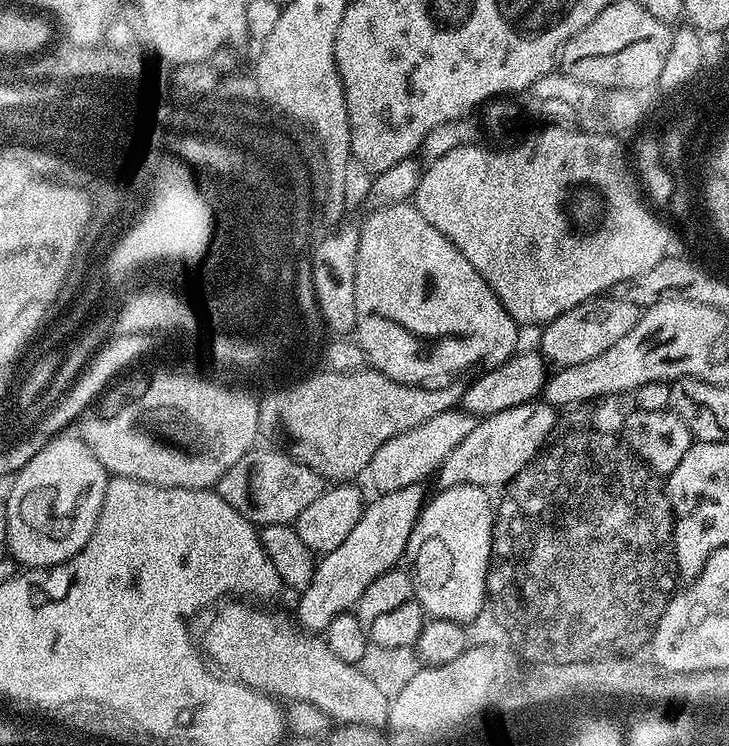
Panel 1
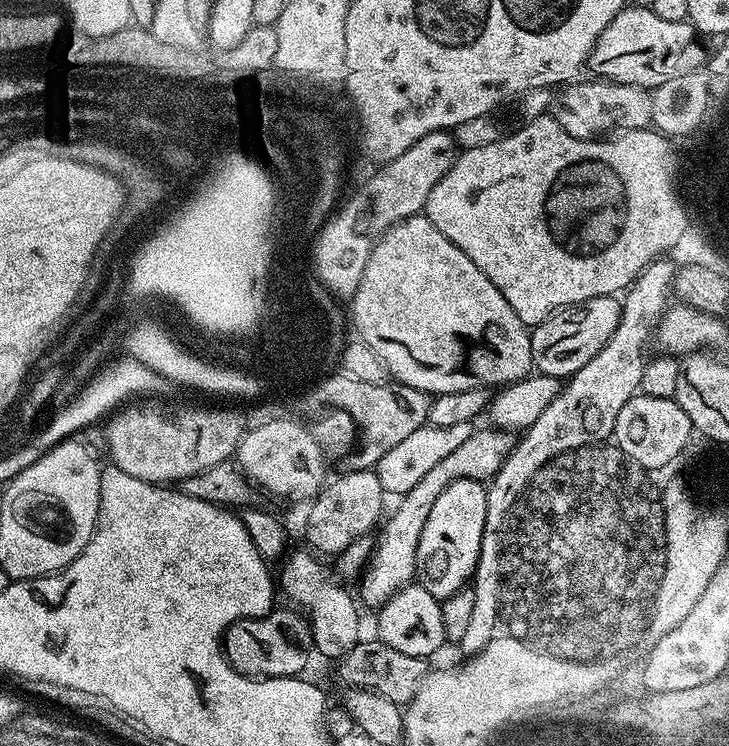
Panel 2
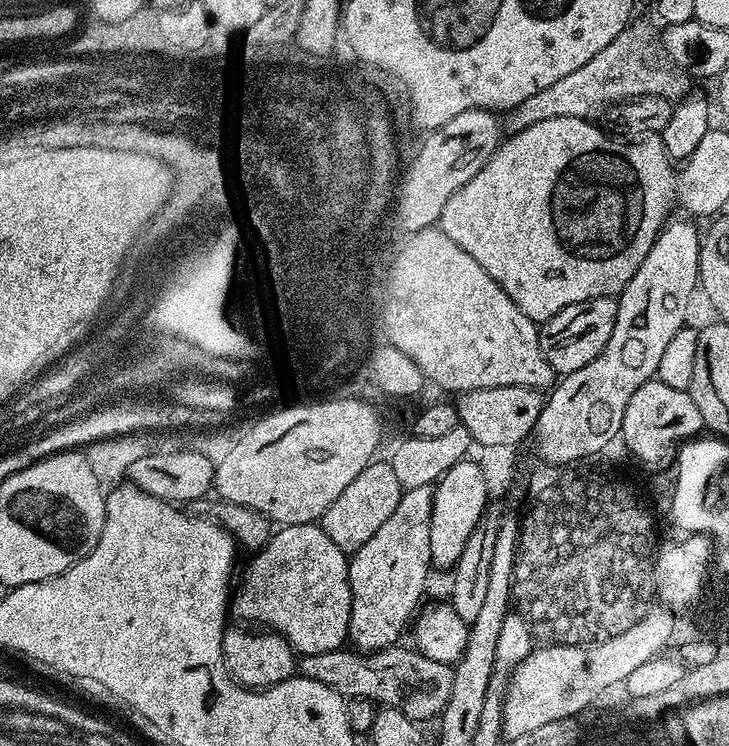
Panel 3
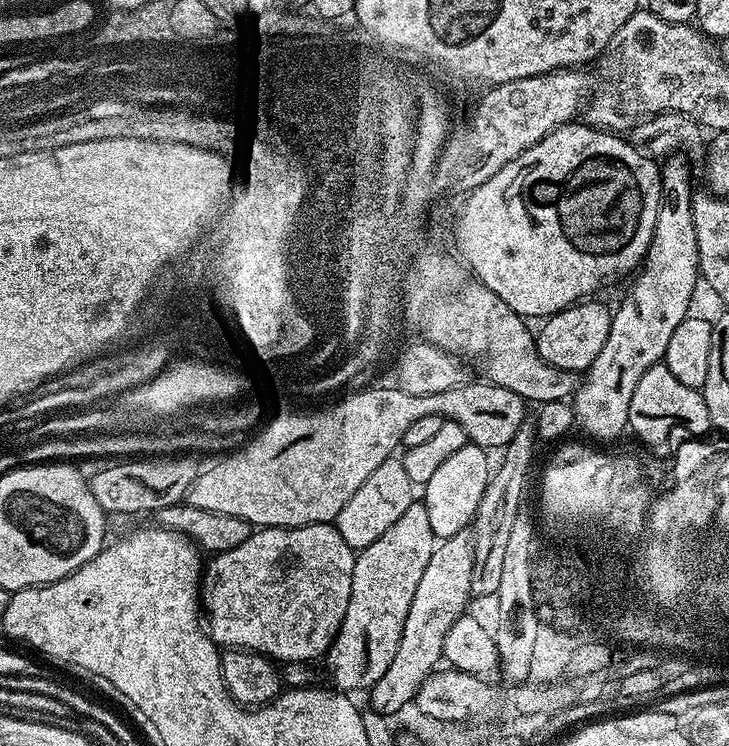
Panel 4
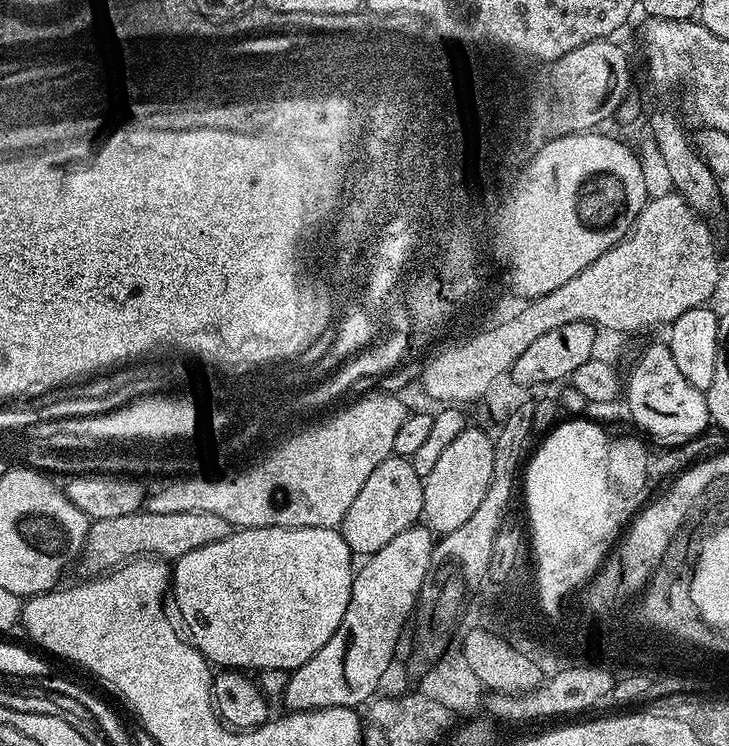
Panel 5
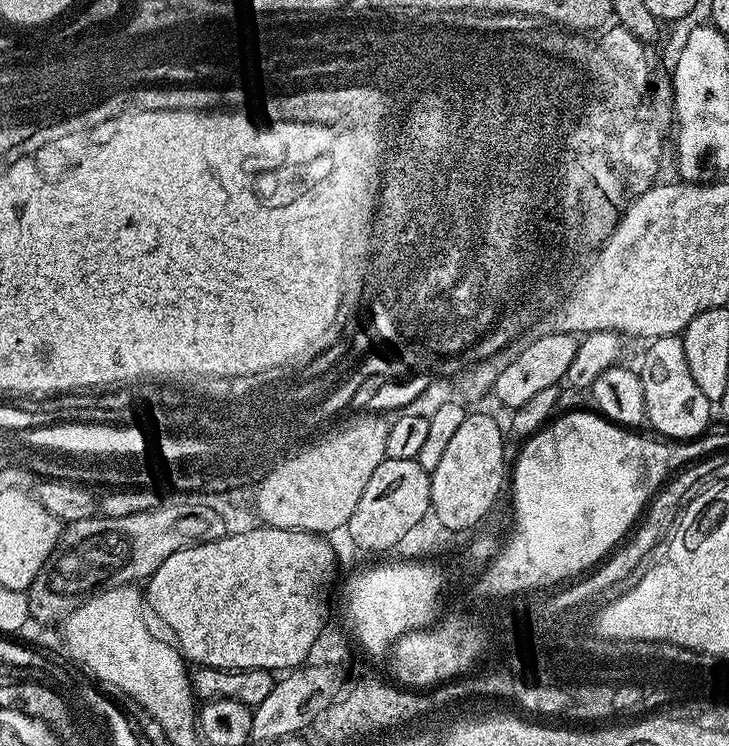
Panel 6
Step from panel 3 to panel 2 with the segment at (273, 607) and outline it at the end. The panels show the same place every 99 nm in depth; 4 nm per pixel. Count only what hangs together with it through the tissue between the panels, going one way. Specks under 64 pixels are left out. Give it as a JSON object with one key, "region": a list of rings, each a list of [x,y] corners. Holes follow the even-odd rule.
{"region":[[[292,550],[283,557],[282,563],[279,565],[279,567],[281,566],[280,576],[278,572],[279,591],[283,595],[285,592],[290,599],[297,600],[297,602],[292,602],[299,605],[306,613],[308,623],[312,626],[312,643],[315,651],[317,653],[320,651],[324,656],[341,658],[362,639],[362,633],[360,633],[361,609],[358,607],[353,593],[351,596],[343,588],[345,585],[334,575],[333,569],[329,565],[328,569],[323,564],[325,561],[319,555],[308,550],[303,551]]]}

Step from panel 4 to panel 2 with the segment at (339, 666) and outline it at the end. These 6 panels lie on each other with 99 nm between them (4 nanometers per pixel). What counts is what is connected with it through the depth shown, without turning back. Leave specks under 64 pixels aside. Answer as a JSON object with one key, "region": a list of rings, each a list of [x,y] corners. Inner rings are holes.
{"region":[[[484,426],[484,429],[473,431],[470,438],[466,438],[466,442],[462,442],[462,446],[458,446],[458,450],[454,450],[446,458],[442,458],[442,462],[438,462],[438,466],[433,466],[426,475],[414,485],[414,490],[404,493],[395,501],[396,509],[387,513],[386,519],[383,521],[382,527],[379,529],[380,537],[375,537],[372,556],[368,560],[368,566],[364,569],[359,577],[360,596],[358,592],[358,600],[365,609],[379,610],[388,597],[393,596],[399,588],[404,588],[407,584],[413,583],[416,576],[416,555],[418,554],[418,538],[422,538],[422,526],[426,526],[426,518],[430,518],[430,509],[434,506],[434,502],[438,502],[438,494],[442,494],[442,490],[446,490],[446,486],[450,486],[459,480],[479,480],[487,482],[496,475],[496,471],[502,466],[502,462],[506,462],[506,458],[512,453],[514,447],[513,433],[507,430],[501,430],[491,426]]]}

